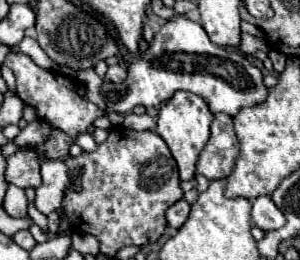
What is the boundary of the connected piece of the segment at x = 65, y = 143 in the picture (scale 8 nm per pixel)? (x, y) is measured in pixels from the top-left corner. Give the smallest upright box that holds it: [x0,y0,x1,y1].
[41,130,73,160]

